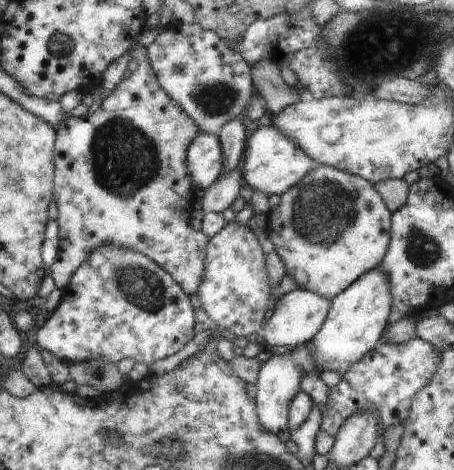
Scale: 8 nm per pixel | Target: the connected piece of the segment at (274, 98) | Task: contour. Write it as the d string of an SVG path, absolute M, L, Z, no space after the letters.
M272 59L256 61L251 66L251 77L255 82L257 94L263 98L269 115L278 115L284 107L305 98L297 87L291 87L280 75L280 67Z

